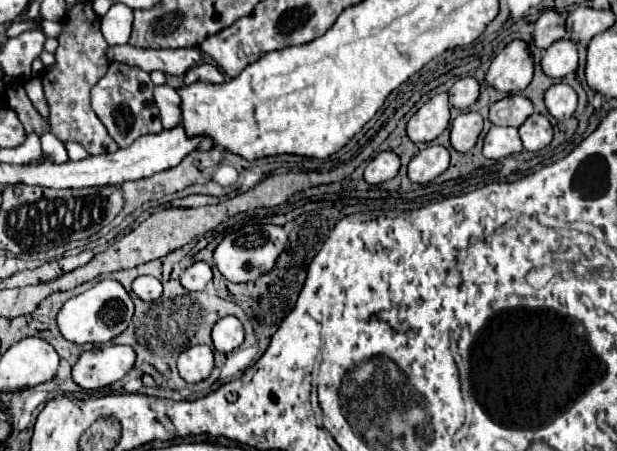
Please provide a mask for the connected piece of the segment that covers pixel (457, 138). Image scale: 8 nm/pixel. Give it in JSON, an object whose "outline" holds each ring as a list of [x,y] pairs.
{"outline":[[[475,111],[461,113],[451,123],[451,145],[453,145],[453,149],[461,151],[461,153],[473,149],[481,129],[483,129],[483,119],[479,113],[475,113]]]}

